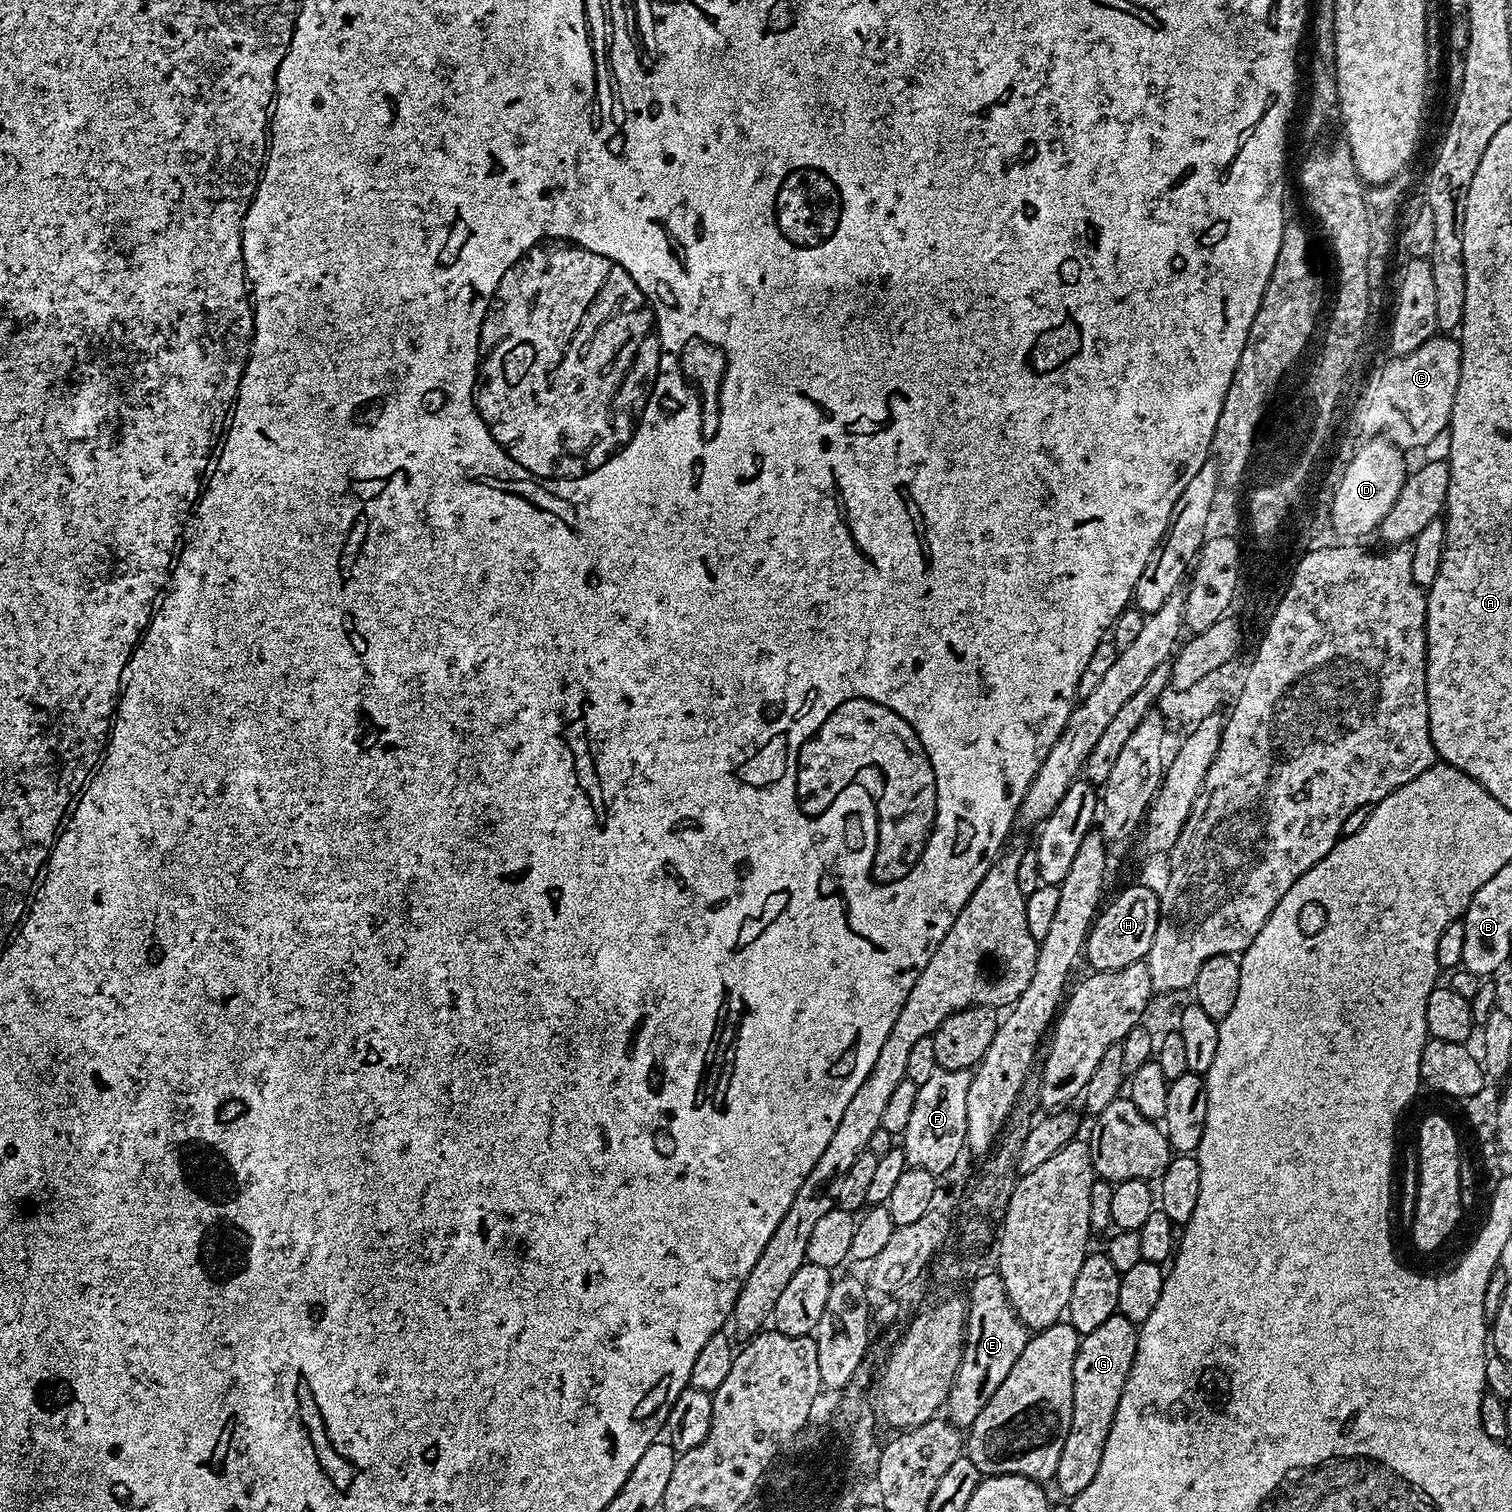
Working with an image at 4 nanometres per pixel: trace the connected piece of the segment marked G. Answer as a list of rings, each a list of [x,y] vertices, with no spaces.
[[[1125,1316],[1106,1318],[1098,1330],[1083,1333],[1078,1354],[1074,1358],[1074,1402],[1070,1434],[1066,1434],[1066,1446],[1062,1446],[1062,1458],[1058,1458],[1058,1470],[1054,1485],[1064,1498],[1074,1498],[1094,1482],[1098,1466],[1102,1466],[1102,1450],[1106,1450],[1106,1438],[1114,1422],[1114,1410],[1118,1410],[1118,1398],[1126,1386],[1130,1366],[1138,1347],[1137,1325]]]

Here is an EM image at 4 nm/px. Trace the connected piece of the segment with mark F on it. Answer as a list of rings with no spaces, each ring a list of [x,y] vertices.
[[[941,1068],[920,1086],[902,1137],[904,1159],[911,1167],[939,1174],[949,1169],[958,1152],[966,1148],[966,1090],[970,1090],[971,1081],[969,1070]]]

